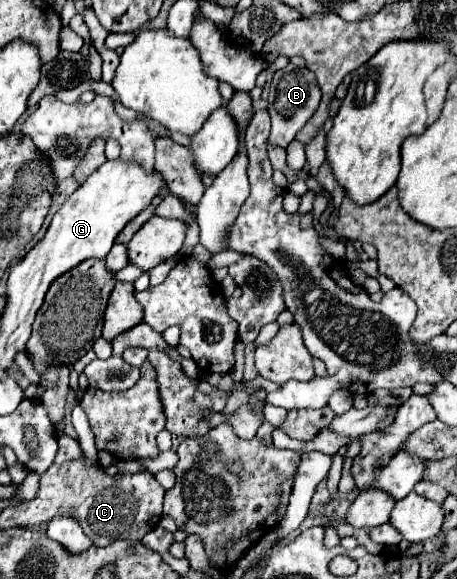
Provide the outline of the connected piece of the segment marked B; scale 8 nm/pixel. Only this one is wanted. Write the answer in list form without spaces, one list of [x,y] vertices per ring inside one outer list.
[[[288,63],[284,69],[274,73],[274,79],[270,83],[270,99],[268,99],[268,111],[272,115],[272,133],[270,133],[270,145],[276,147],[288,147],[296,133],[304,127],[304,123],[314,115],[320,103],[320,87],[316,83],[316,75],[306,67],[296,67]]]

